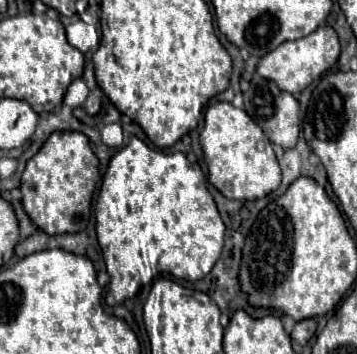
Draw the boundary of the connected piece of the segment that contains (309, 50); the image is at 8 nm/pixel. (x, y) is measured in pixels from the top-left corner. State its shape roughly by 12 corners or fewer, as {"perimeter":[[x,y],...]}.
{"perimeter":[[335,29],[285,41],[257,73],[299,93],[337,63]]}

